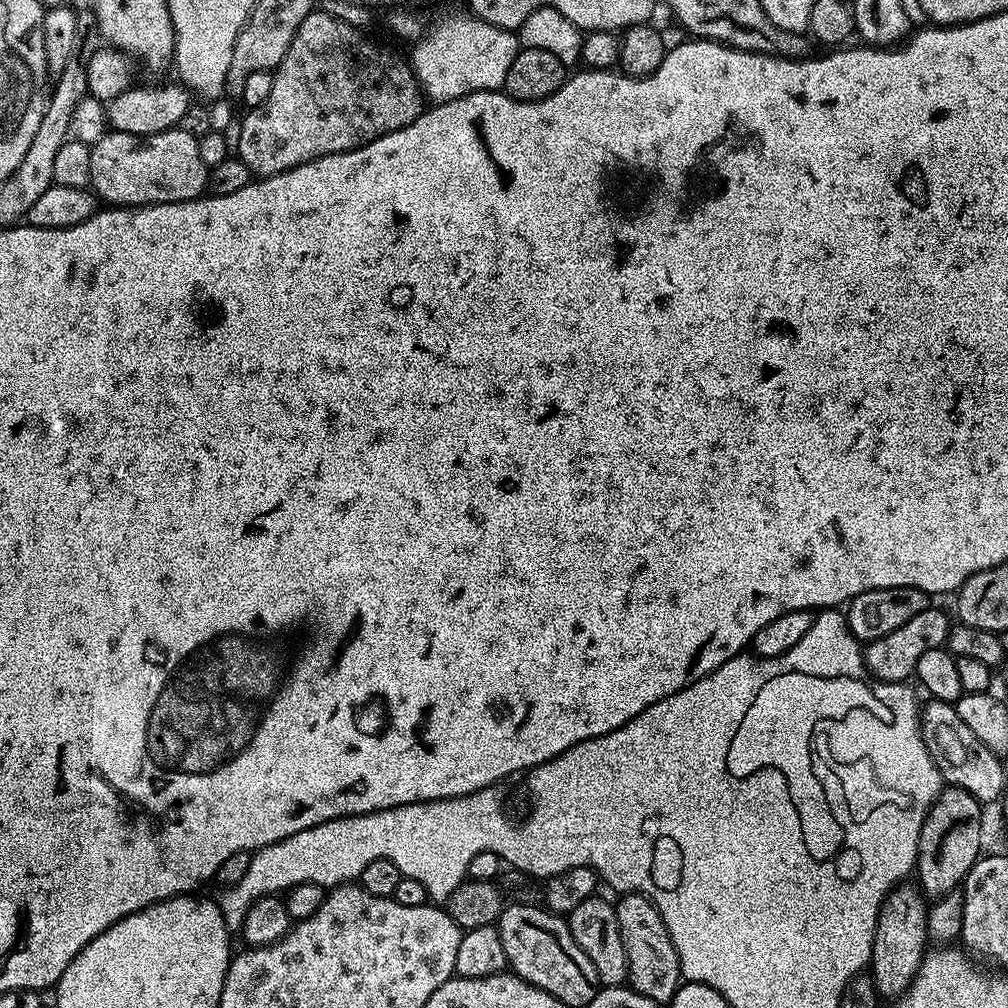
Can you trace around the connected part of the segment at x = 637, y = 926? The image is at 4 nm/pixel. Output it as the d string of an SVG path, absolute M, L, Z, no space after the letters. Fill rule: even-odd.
M624 894L615 901L618 926L622 934L622 946L628 959L628 980L635 992L658 1002L671 1005L674 994L680 989L680 959L674 950L674 942L666 930L658 909L647 896Z

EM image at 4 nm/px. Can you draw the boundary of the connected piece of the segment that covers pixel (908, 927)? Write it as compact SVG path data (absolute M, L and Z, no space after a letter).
M908 887L893 889L884 901L878 918L870 961L870 979L876 985L876 995L880 998L899 998L907 992L929 947L928 908L925 897L915 887Z

